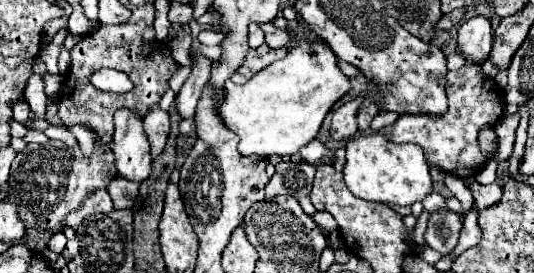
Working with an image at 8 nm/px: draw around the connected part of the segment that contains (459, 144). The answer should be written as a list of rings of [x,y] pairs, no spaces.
[[[464,65],[458,71],[446,73],[446,93],[448,111],[442,115],[400,115],[394,123],[390,141],[396,143],[418,143],[424,149],[430,167],[456,177],[472,177],[482,171],[482,167],[492,159],[492,155],[482,153],[478,145],[478,133],[484,125],[496,125],[506,111],[502,89],[482,73],[480,65]]]

